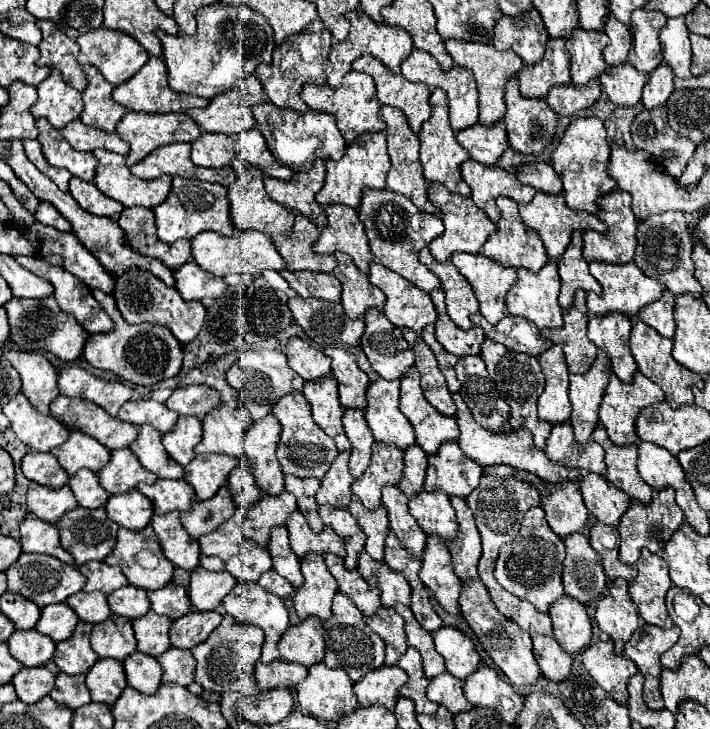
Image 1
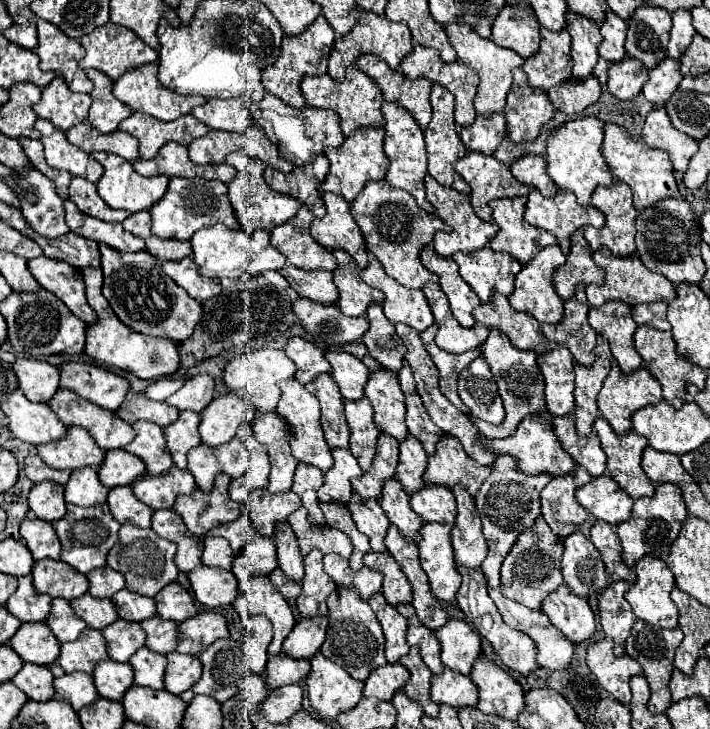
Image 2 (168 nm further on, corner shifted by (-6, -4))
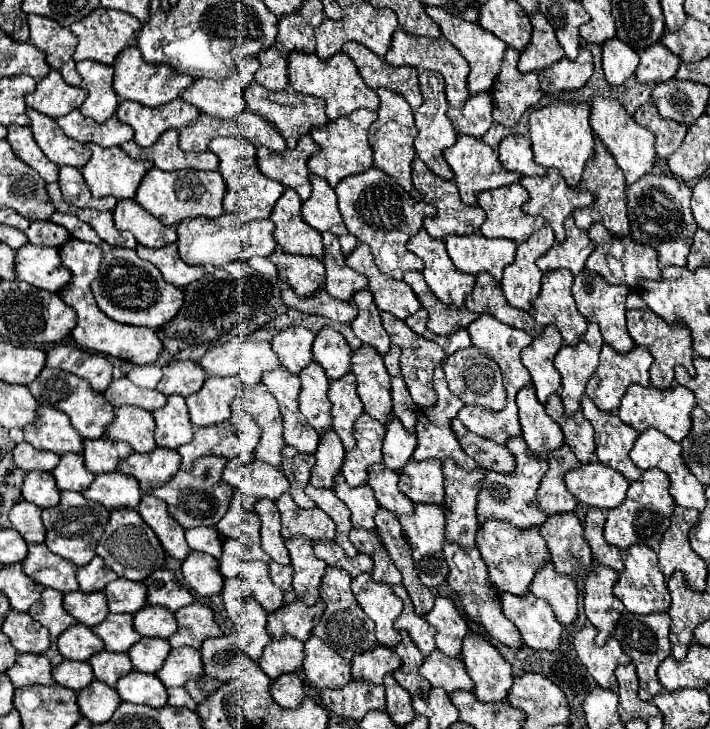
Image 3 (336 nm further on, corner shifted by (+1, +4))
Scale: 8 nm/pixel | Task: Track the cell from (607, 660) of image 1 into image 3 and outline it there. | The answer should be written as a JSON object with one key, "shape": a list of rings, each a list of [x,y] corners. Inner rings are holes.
{"shape":[[[593,625],[577,631],[577,635],[573,639],[575,651],[577,651],[581,663],[587,667],[587,671],[593,675],[593,679],[601,687],[617,693],[617,679],[613,673],[615,673],[617,665],[629,665],[631,657],[621,649],[621,645],[615,637],[609,637],[603,647],[597,647],[595,635],[597,635],[597,629]]]}

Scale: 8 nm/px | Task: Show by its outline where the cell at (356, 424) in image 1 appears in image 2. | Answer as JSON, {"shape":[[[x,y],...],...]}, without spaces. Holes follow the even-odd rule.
{"shape":[[[366,397],[358,401],[346,401],[344,413],[350,427],[350,451],[366,473],[372,467],[372,459],[376,453],[376,437],[380,435],[372,421],[372,405]]]}

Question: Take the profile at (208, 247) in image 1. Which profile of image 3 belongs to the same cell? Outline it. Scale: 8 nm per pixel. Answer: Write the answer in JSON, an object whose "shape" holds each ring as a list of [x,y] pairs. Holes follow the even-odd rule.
{"shape":[[[224,213],[221,217],[209,219],[209,217],[193,217],[183,219],[177,225],[177,245],[179,255],[187,265],[213,265],[223,267],[231,261],[247,261],[253,255],[269,257],[277,249],[277,241],[273,237],[275,225],[271,219],[255,219],[249,223],[239,221],[236,213]]]}

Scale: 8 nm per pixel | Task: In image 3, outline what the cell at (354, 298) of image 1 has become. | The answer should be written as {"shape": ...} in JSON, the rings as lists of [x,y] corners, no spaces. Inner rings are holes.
{"shape":[[[331,231],[323,233],[323,243],[325,243],[323,263],[327,269],[325,289],[331,297],[349,301],[355,291],[367,287],[367,277],[363,277],[361,273],[357,273],[345,265],[345,255],[341,253],[339,239]]]}

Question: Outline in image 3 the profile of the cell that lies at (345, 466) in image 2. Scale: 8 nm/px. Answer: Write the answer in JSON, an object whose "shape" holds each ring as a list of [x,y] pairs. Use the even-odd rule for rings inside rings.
{"shape":[[[329,429],[329,431],[321,433],[319,447],[315,451],[317,461],[311,469],[311,485],[331,489],[333,487],[333,475],[339,473],[339,469],[343,465],[343,457],[345,457],[345,449],[343,449],[341,441],[337,439],[335,431]]]}

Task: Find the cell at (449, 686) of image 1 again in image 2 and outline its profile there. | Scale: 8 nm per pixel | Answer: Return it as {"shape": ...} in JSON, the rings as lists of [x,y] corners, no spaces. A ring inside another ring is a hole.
{"shape":[[[448,667],[442,671],[442,675],[432,677],[430,695],[432,695],[434,703],[438,703],[438,705],[446,703],[454,709],[476,707],[476,701],[478,701],[478,691],[476,691],[476,685],[472,683],[472,679],[456,673]]]}

